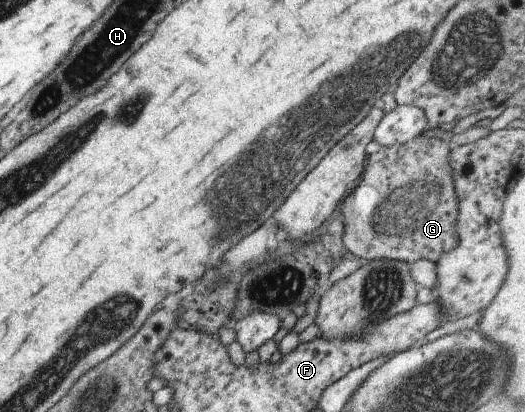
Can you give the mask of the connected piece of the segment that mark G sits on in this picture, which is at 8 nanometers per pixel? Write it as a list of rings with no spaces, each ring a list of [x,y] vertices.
[[[419,134],[415,140],[409,140],[405,144],[379,148],[374,154],[368,155],[361,183],[353,194],[345,196],[343,200],[341,212],[345,222],[336,230],[341,235],[343,226],[345,232],[341,238],[352,255],[367,261],[399,260],[411,265],[419,259],[427,259],[435,264],[443,252],[447,254],[449,250],[457,248],[459,234],[455,230],[455,222],[459,210],[457,210],[457,192],[451,176],[453,170],[449,166],[452,146],[441,138],[425,135]]]

